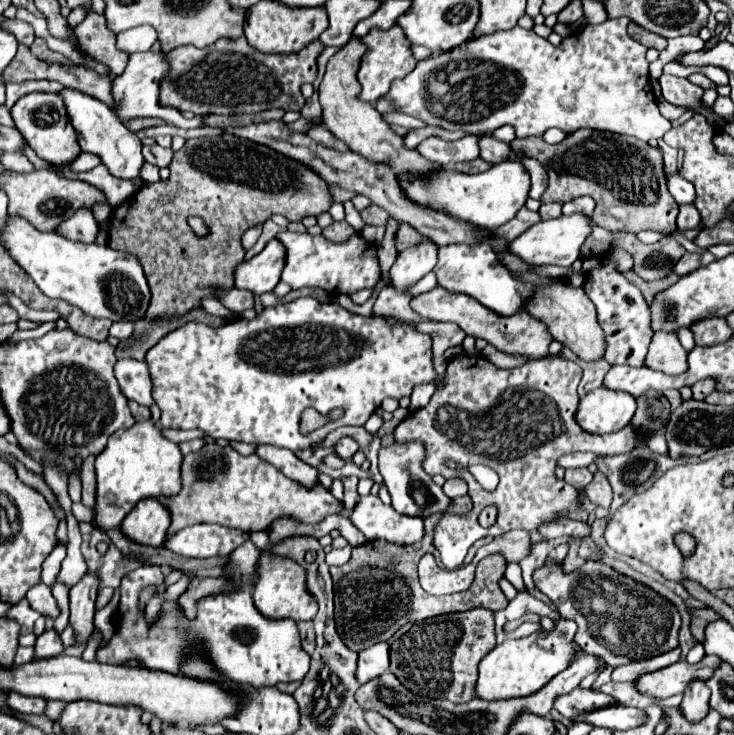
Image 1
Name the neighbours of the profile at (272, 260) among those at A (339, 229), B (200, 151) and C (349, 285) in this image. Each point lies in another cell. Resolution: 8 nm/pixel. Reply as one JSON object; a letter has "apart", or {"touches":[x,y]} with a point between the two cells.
{"A":"apart","B":{"touches":[234,270]},"C":{"touches":[284,256]}}

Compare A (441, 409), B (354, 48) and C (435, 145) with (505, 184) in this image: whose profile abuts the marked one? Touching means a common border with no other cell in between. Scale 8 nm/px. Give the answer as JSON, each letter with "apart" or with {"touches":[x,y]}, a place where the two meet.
{"A":"apart","B":{"touches":[417,174]},"C":{"touches":[445,166]}}

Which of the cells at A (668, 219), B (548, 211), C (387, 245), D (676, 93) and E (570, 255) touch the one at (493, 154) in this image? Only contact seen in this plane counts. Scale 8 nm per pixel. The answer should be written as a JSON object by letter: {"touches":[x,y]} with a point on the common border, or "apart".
{"A":{"touches":[511,150]},"B":"apart","C":"apart","D":"apart","E":"apart"}

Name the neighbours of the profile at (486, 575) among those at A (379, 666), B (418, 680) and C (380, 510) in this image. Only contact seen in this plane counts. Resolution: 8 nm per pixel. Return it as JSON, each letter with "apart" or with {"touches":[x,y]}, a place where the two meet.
{"A":{"touches":[373,643]},"B":{"touches":[453,612]},"C":{"touches":[396,543]}}

